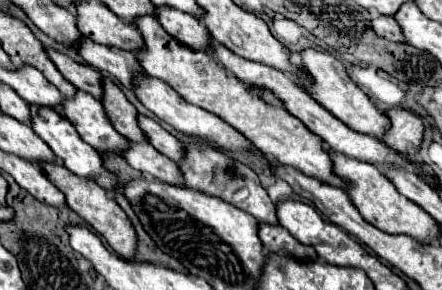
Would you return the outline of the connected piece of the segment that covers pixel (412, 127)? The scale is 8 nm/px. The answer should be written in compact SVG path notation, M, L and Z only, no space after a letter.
M392 108L386 114L390 116L392 128L382 138L382 142L388 144L390 148L396 148L402 154L408 154L408 150L406 150L408 144L414 144L414 148L418 150L418 146L422 142L422 132L424 132L422 120L404 108Z

